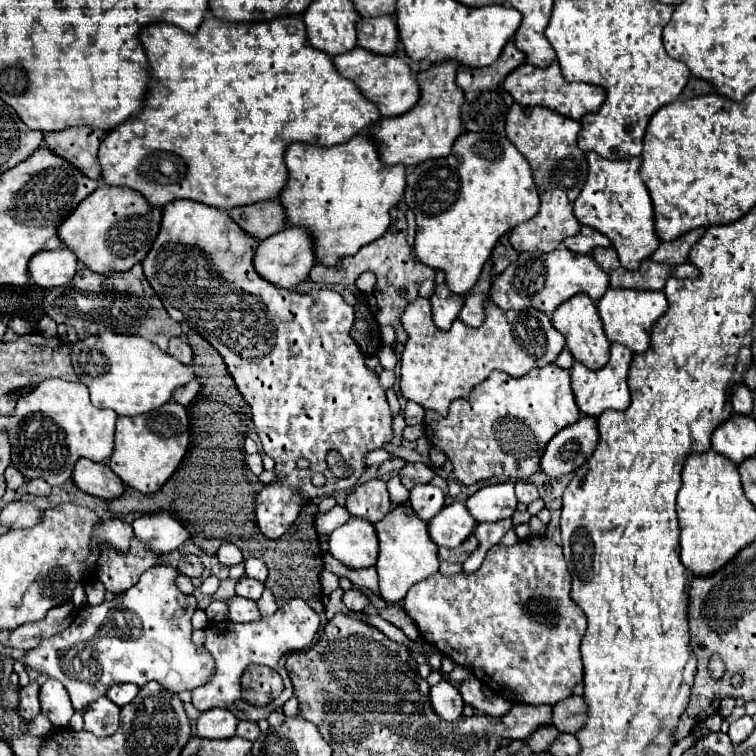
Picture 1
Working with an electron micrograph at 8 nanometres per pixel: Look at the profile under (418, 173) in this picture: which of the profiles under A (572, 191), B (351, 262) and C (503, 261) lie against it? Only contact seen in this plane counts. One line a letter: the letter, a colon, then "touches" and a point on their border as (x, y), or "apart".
A: touches (532, 177)
B: touches (427, 265)
C: touches (495, 243)

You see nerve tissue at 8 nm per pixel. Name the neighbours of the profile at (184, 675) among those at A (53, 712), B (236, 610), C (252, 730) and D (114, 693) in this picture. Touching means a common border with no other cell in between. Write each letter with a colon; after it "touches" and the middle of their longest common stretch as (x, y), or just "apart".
A: touches (66, 690)
B: apart
C: apart
D: touches (122, 683)

